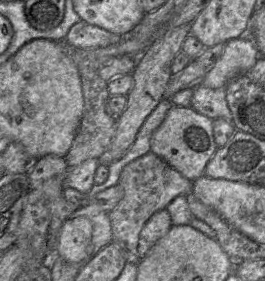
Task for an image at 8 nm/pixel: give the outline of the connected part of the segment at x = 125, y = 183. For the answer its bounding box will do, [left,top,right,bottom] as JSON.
[108,151,192,264]

